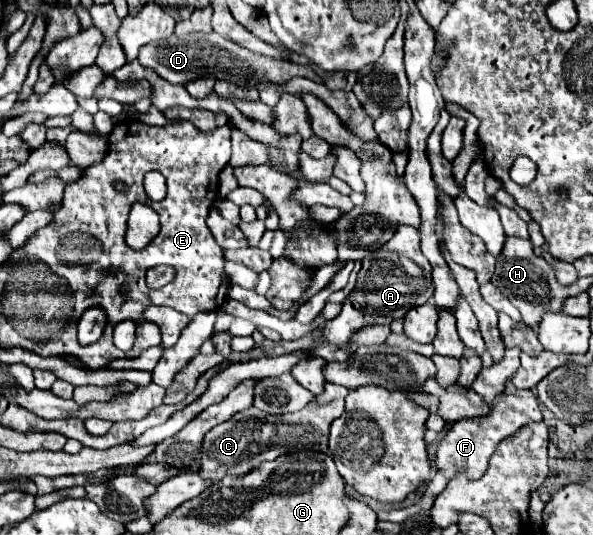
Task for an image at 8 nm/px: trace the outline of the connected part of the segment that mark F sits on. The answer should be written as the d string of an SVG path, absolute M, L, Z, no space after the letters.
M506 381L506 389L500 395L496 395L488 415L474 417L474 419L460 419L452 425L452 429L446 433L446 437L438 445L436 465L438 469L444 471L448 479L452 479L458 471L466 471L470 479L480 479L488 467L488 459L494 453L496 445L504 437L512 435L522 425L532 421L542 421L538 397L532 391L520 391L510 381Z

